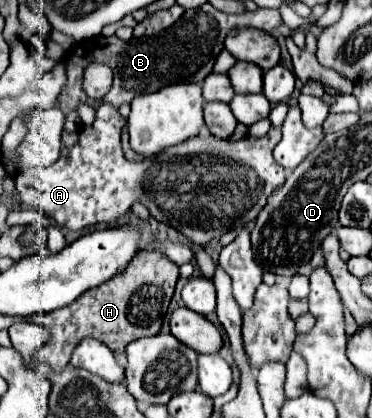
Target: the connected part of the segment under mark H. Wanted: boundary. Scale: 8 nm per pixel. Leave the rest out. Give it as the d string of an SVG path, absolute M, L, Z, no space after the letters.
M137 252L125 270L117 272L113 278L97 288L83 292L75 302L65 308L53 310L49 314L35 314L25 320L41 324L49 330L49 342L41 348L41 360L53 372L63 372L67 366L73 346L81 338L97 338L113 350L117 360L125 360L125 346L137 338L153 336L159 332L175 284L179 280L179 266L169 262L165 256L155 252Z

